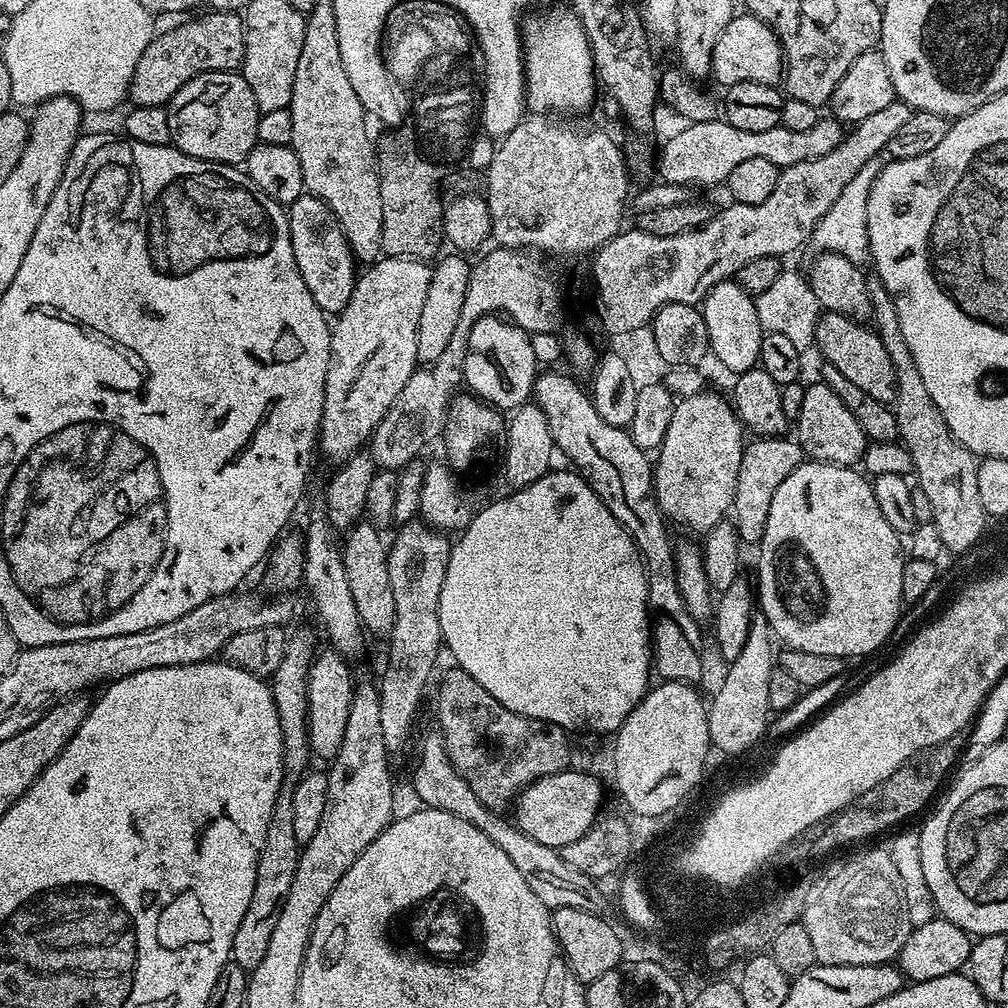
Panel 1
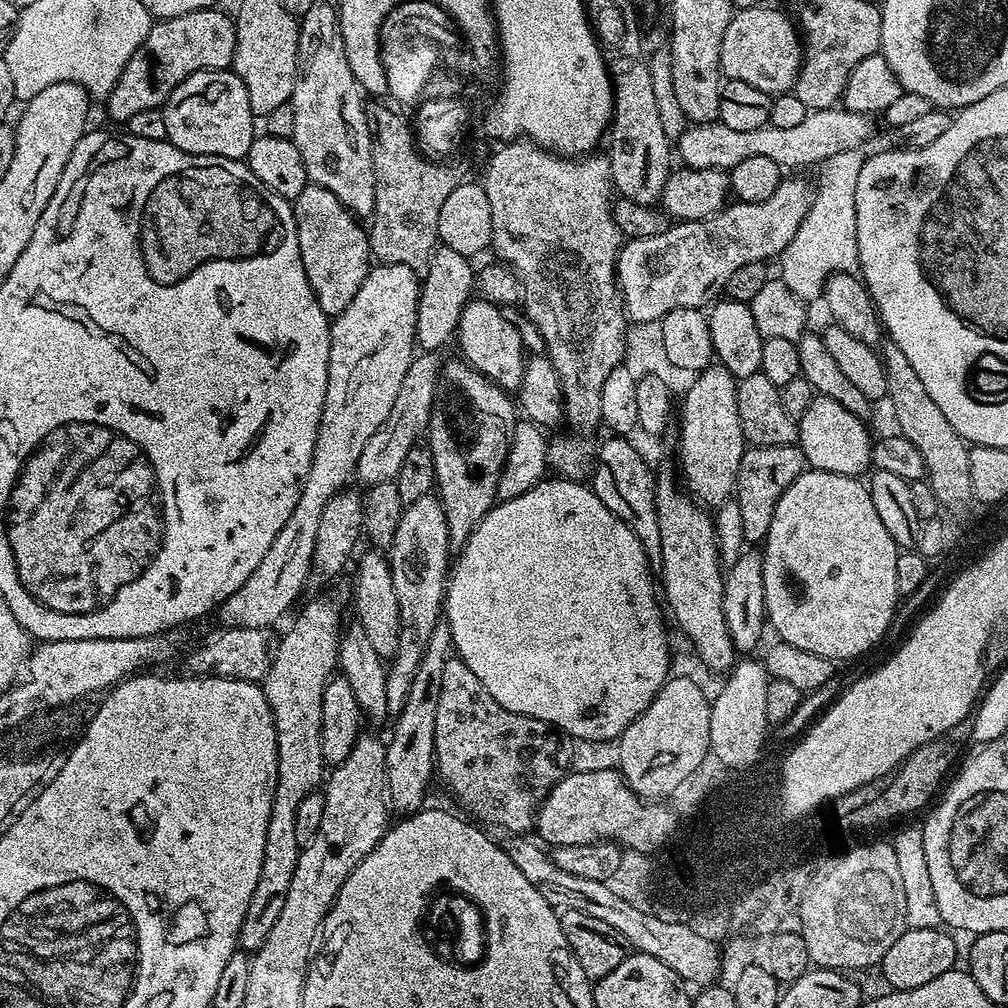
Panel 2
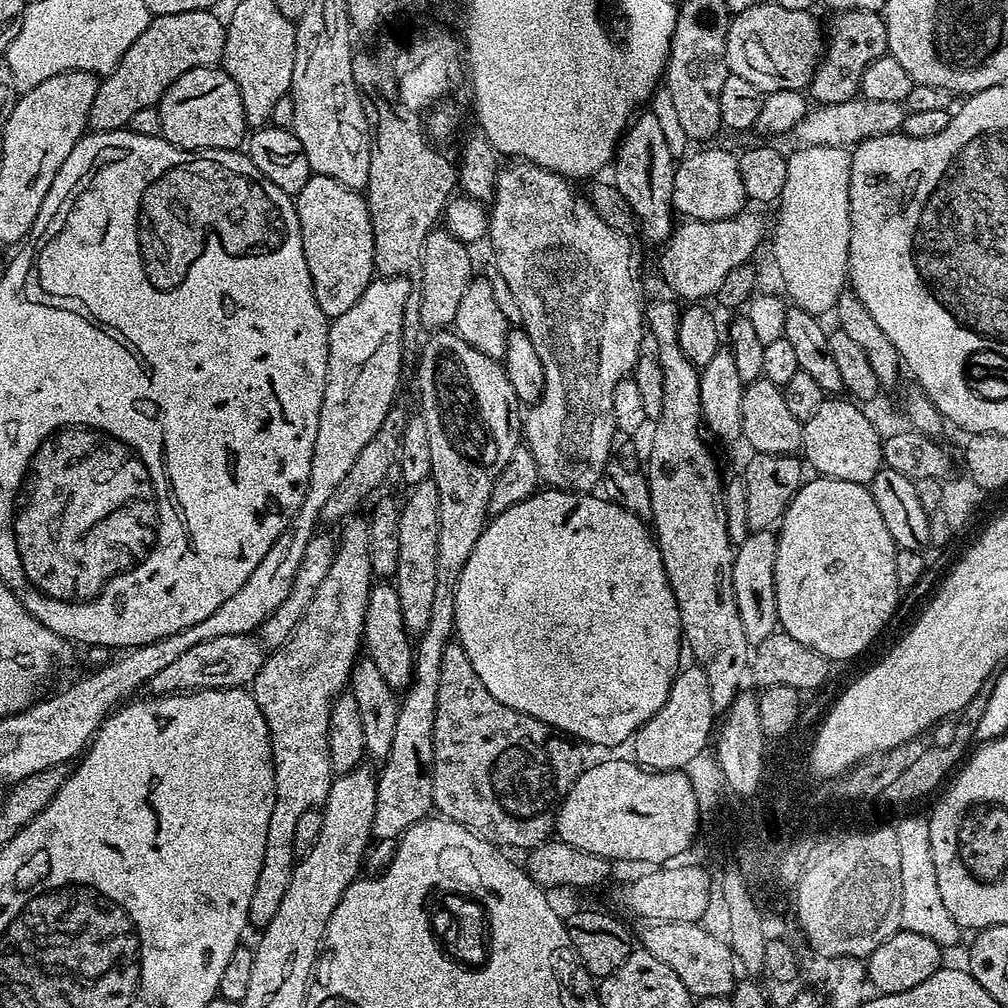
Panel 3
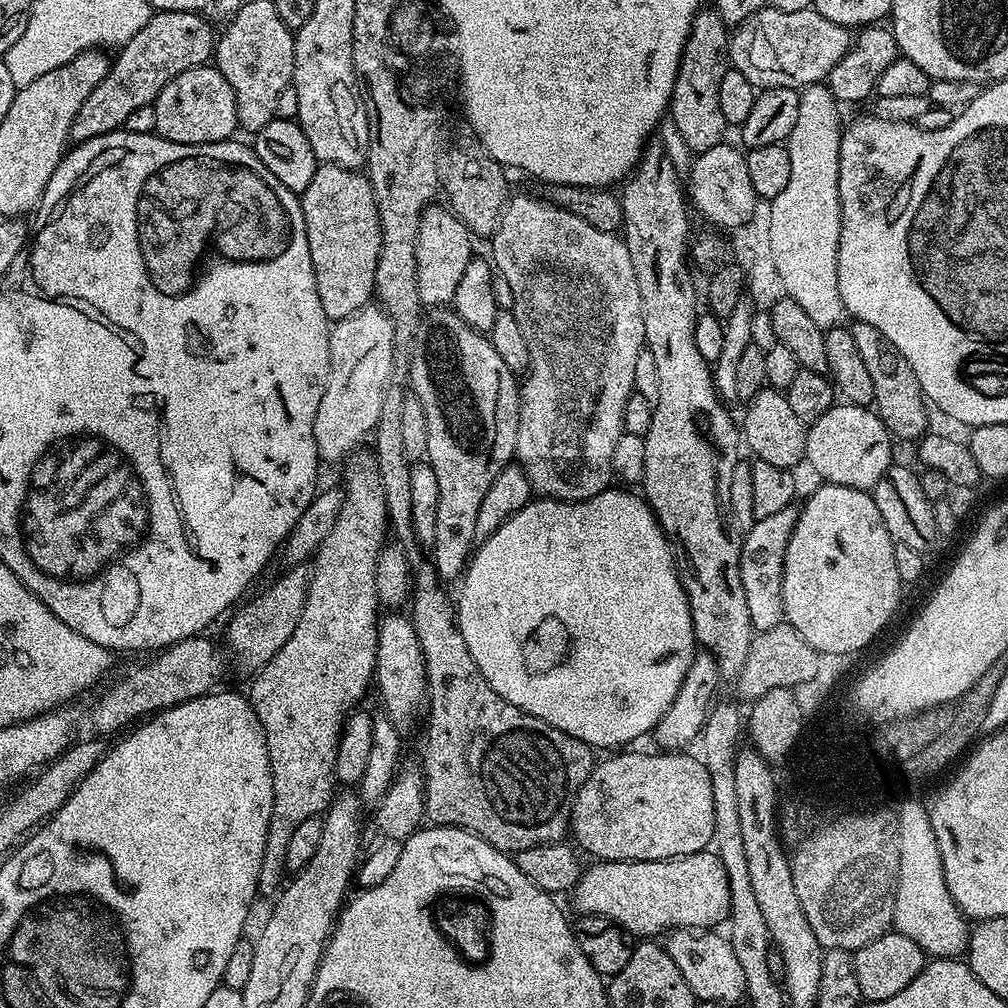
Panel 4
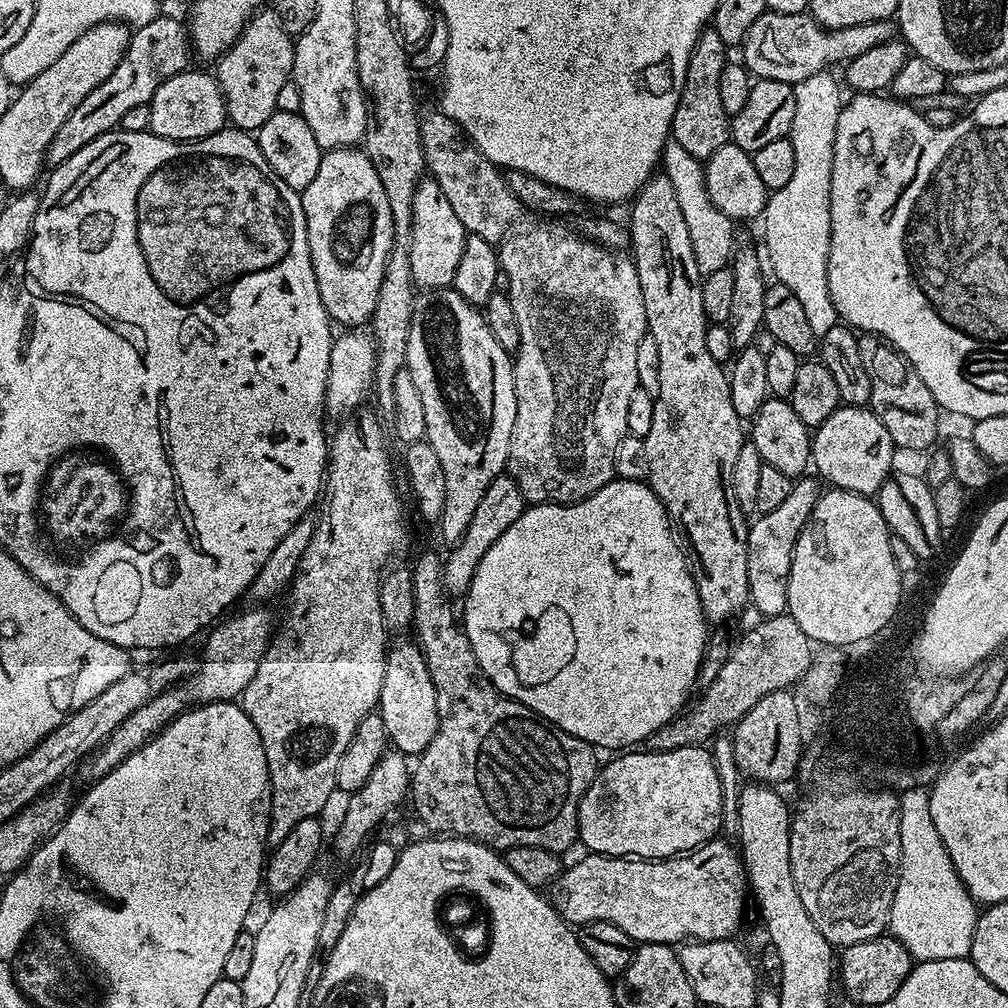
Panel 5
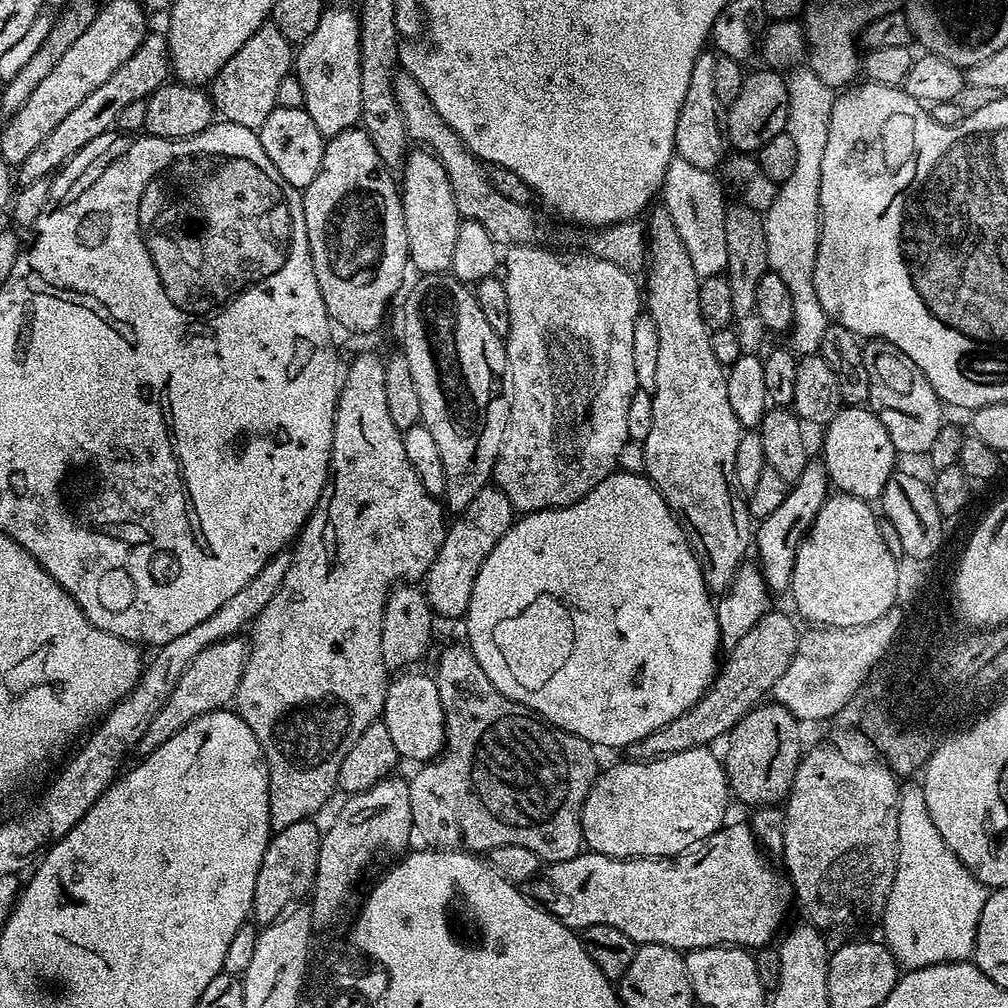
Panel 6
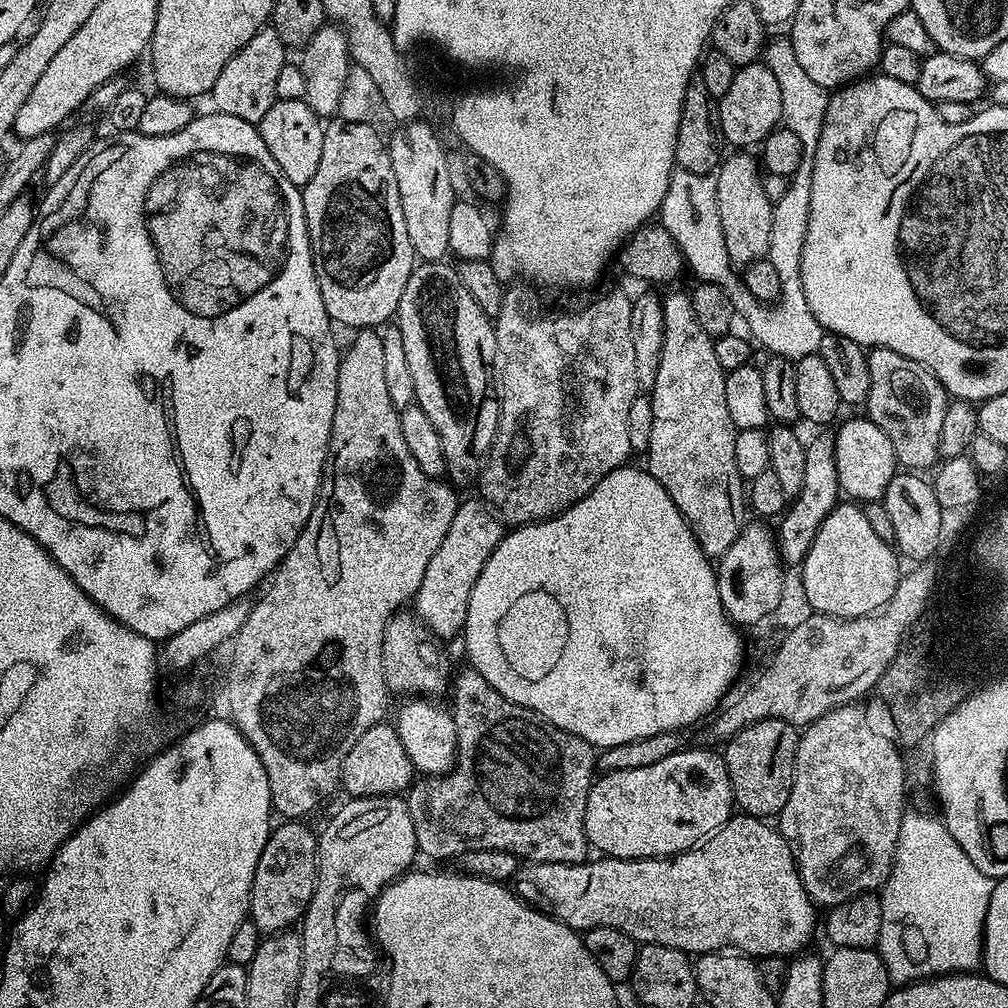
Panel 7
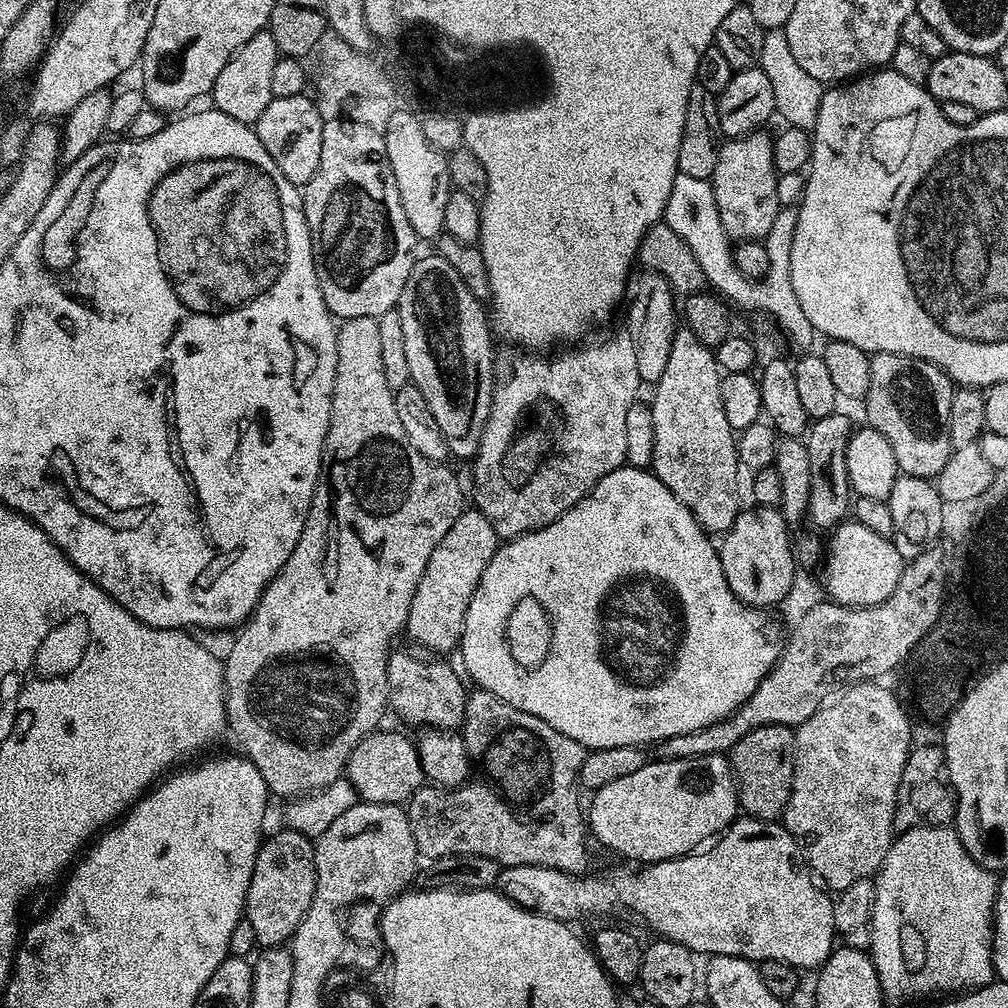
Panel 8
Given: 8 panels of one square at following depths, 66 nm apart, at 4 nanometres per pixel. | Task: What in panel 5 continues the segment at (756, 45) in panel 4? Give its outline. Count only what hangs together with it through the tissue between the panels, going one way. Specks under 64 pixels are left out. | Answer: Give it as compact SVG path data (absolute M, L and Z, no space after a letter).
M764 12L746 34L742 45L742 63L753 77L774 82L786 82L795 86L810 74L825 71L828 64L847 62L858 58L873 46L897 39L898 25L895 19L871 20L849 28L823 28L808 12L798 14L778 14Z

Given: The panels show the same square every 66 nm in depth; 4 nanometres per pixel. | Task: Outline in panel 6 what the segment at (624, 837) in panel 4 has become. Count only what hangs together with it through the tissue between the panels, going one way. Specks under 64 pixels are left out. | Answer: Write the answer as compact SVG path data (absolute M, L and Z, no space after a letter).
M705 746L657 760L633 760L599 773L580 811L584 843L603 856L671 858L702 843L725 823L730 789L719 755Z

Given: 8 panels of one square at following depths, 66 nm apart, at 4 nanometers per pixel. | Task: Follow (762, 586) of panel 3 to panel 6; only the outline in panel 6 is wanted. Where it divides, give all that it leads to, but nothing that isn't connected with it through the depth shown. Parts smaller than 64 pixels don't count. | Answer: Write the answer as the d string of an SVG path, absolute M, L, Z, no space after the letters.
M809 459L806 470L802 470L802 478L798 478L789 487L782 506L774 510L766 519L759 521L754 532L754 556L758 559L758 567L765 578L768 591L787 593L792 587L792 575L794 574L794 562L800 549L800 543L804 535L810 530L818 510L828 501L830 495L830 481L828 471L824 468L823 459Z

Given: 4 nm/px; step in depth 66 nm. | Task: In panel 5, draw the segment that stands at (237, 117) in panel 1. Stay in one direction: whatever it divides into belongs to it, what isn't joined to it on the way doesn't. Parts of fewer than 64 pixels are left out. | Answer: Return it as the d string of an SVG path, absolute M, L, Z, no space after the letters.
M185 70L174 74L174 78L166 78L166 82L162 82L158 90L154 90L154 98L147 105L150 110L148 131L155 136L187 142L201 140L225 127L228 111L224 105L220 83L211 71L192 71Z

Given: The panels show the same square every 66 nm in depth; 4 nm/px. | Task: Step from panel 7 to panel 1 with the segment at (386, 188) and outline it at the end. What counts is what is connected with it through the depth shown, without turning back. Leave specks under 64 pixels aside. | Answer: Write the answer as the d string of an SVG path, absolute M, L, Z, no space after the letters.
M300 196L293 204L287 205L286 211L294 262L298 262L298 270L302 274L302 282L306 282L306 290L310 290L310 298L318 302L324 313L339 314L350 302L358 277L358 261L346 242L346 234L342 234L340 223L326 202L317 196Z

